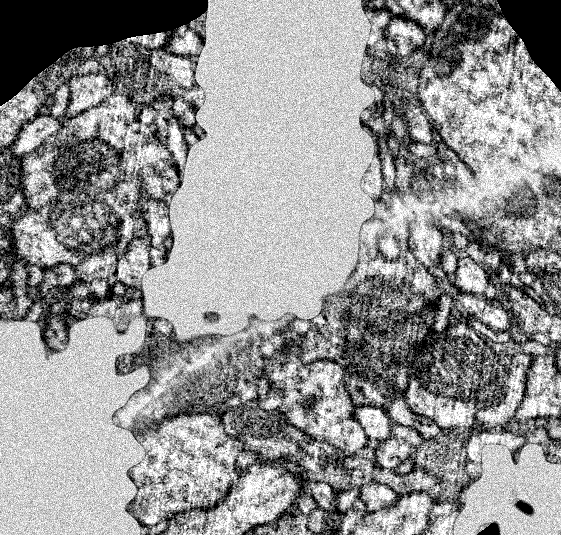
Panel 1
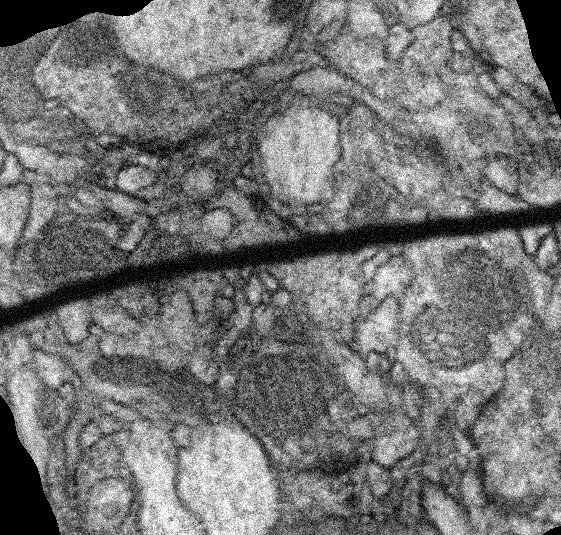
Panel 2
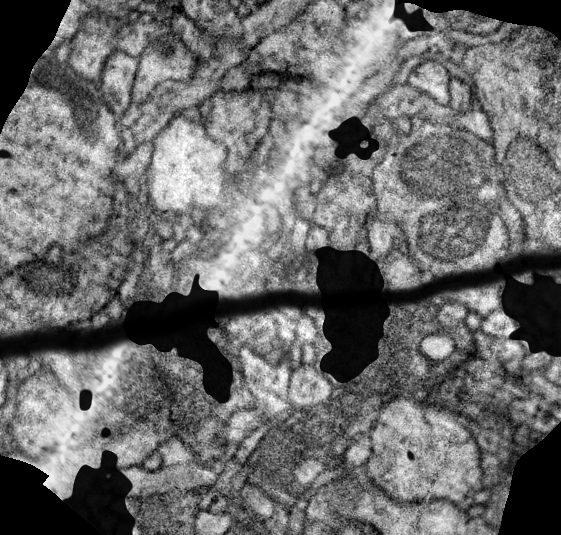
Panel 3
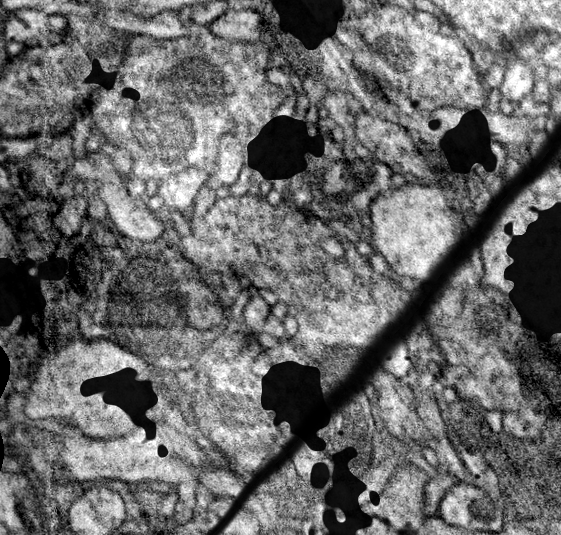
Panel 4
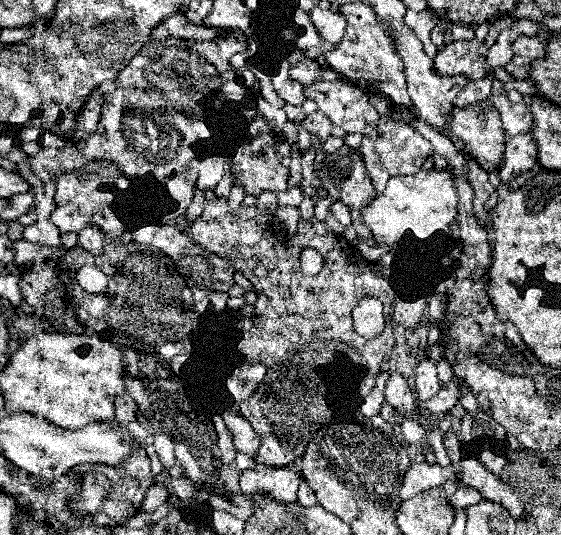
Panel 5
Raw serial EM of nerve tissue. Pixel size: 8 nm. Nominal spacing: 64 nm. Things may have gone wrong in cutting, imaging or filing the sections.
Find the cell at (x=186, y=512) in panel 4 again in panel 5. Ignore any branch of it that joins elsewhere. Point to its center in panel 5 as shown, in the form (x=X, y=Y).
(x=164, y=444)

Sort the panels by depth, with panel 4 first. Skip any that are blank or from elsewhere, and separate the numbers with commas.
4, 1, 2, 5, 3

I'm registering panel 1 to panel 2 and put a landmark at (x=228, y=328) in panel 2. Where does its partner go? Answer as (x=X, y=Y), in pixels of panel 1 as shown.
(x=275, y=350)

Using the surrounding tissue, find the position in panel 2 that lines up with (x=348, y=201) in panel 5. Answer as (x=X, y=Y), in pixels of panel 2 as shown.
(x=331, y=212)

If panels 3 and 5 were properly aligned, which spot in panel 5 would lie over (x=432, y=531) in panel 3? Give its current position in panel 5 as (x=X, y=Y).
(x=22, y=445)

